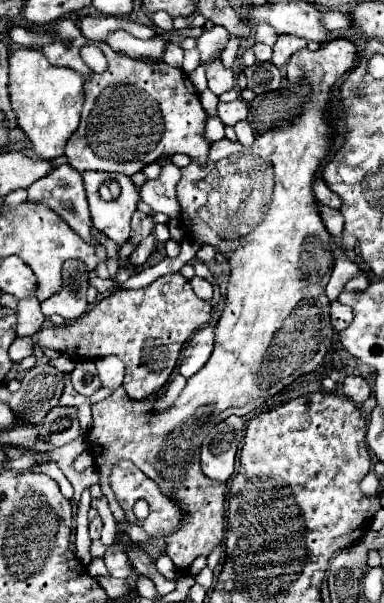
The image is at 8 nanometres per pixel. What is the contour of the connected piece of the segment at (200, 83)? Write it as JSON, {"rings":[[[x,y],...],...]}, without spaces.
{"rings":[[[199,64],[199,68],[189,74],[189,78],[191,78],[193,86],[195,86],[199,92],[203,92],[203,90],[207,88],[207,78],[205,78],[205,66],[203,66],[203,64]]]}

